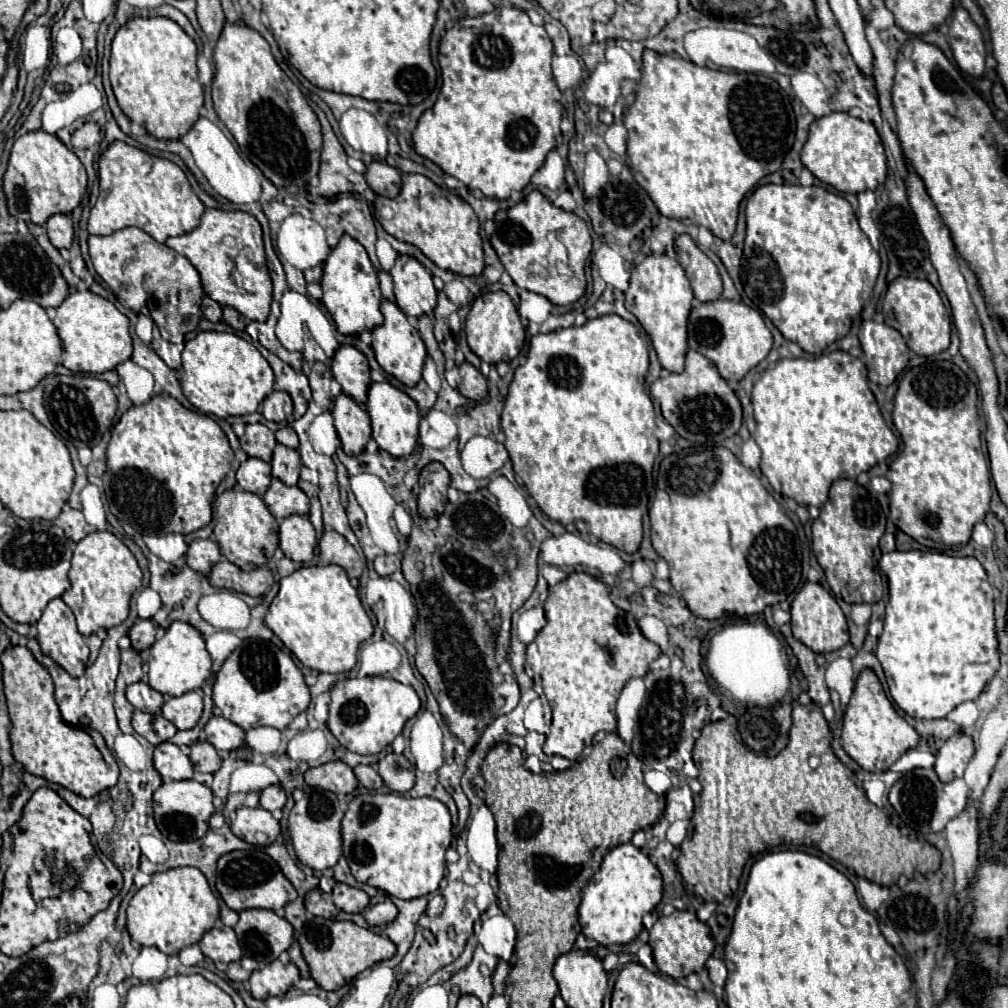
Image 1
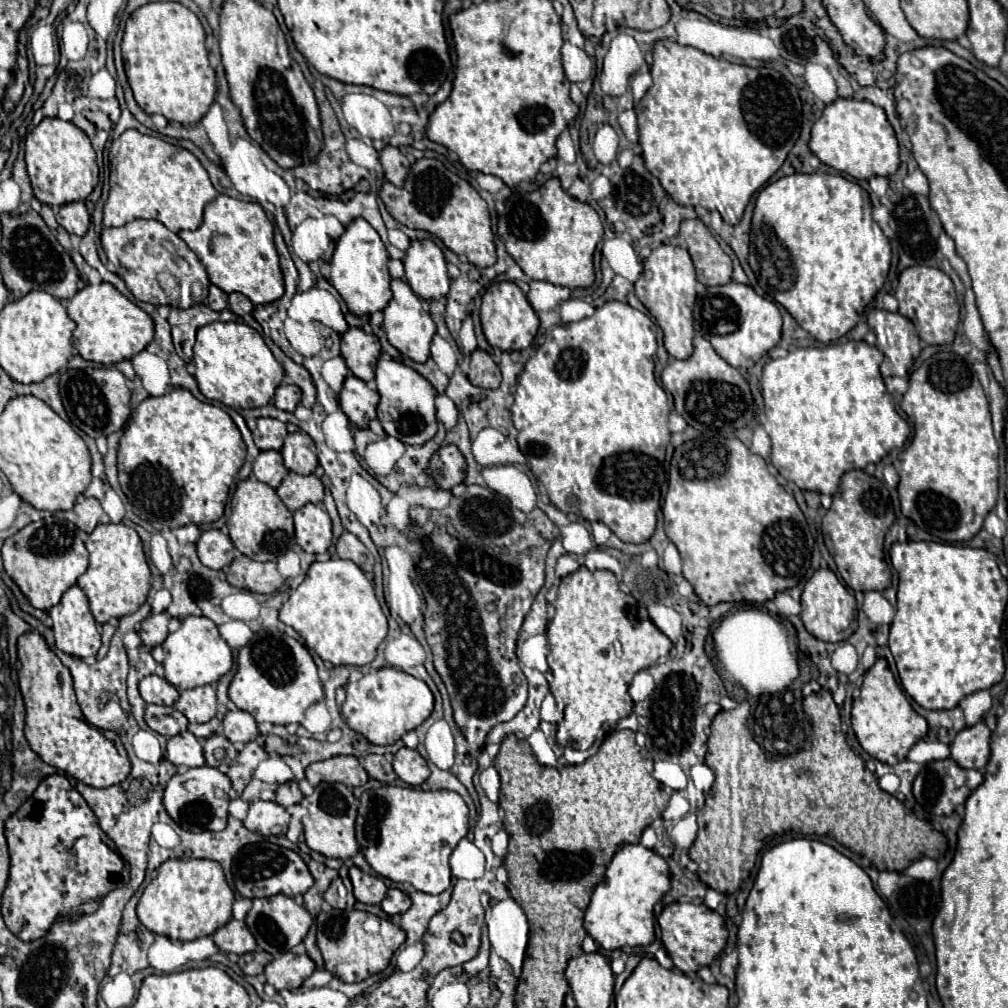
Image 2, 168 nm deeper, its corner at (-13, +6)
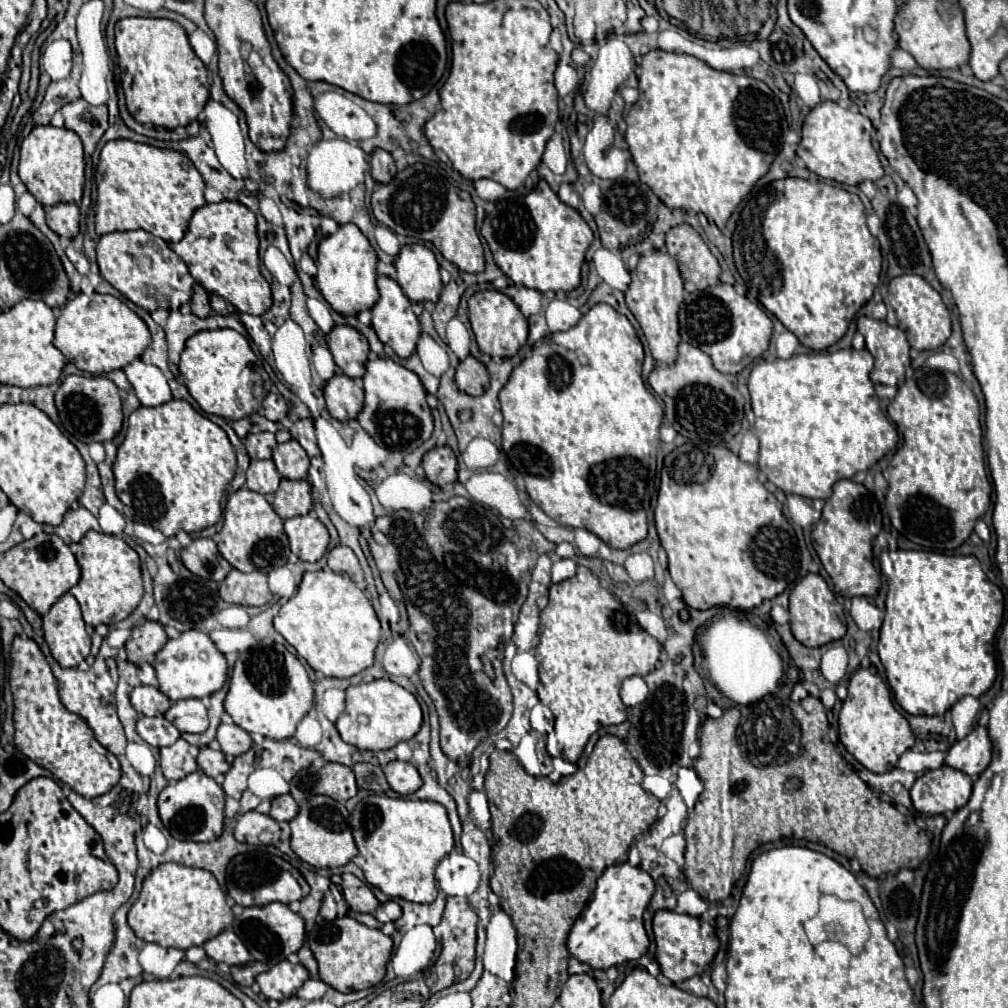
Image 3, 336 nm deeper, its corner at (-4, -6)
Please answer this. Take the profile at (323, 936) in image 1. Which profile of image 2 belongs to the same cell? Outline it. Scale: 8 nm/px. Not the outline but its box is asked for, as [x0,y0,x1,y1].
[316,909,406,983]

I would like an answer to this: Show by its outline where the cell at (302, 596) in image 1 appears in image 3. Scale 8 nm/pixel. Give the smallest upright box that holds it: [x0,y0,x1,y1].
[273,569,381,679]

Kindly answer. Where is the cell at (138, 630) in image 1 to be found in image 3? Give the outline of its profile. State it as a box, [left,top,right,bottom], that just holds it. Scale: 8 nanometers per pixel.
[125,621,167,665]

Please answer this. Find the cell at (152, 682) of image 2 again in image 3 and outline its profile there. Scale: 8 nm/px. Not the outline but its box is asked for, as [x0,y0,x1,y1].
[131,685,171,717]

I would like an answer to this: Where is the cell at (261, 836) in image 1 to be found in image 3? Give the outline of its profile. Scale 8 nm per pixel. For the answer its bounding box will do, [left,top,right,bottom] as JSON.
[235,811,281,845]

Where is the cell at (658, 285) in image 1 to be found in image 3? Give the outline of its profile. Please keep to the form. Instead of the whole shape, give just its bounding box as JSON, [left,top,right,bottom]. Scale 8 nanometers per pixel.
[625,251,685,365]

